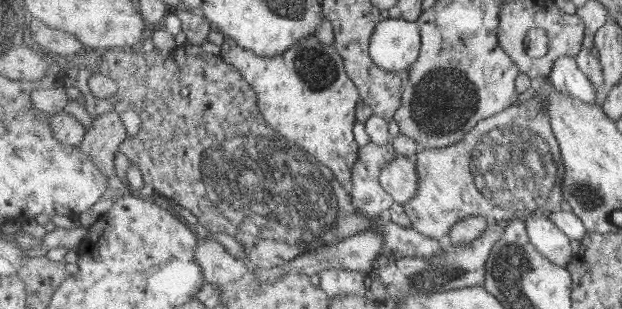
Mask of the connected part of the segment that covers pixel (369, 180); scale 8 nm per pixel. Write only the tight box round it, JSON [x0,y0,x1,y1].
[348,142,397,216]

